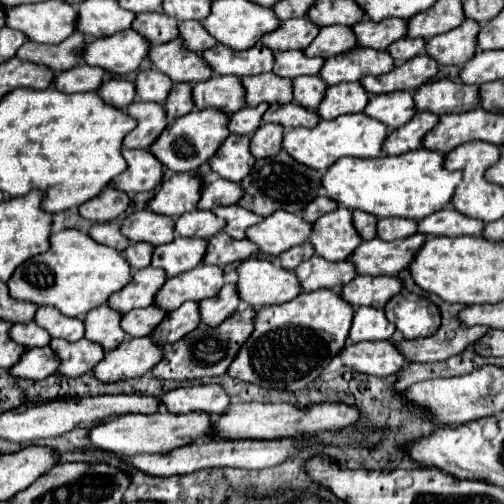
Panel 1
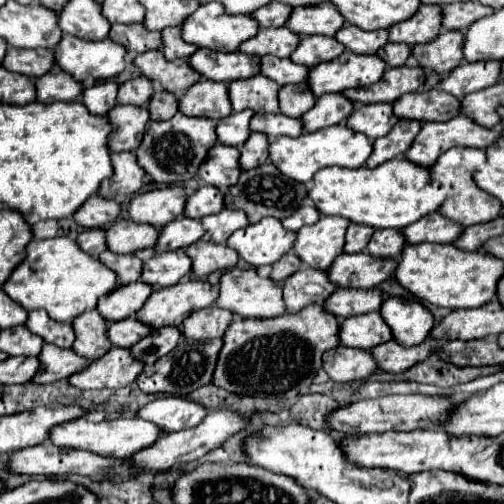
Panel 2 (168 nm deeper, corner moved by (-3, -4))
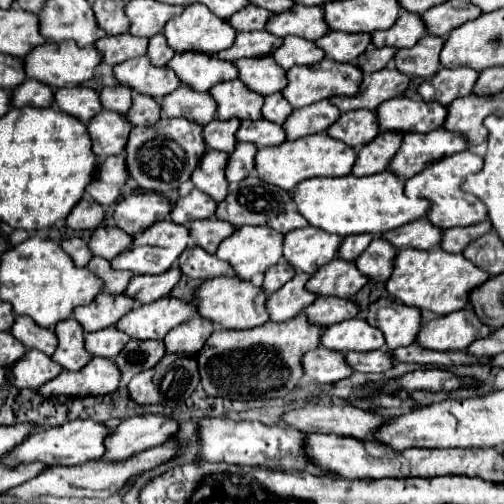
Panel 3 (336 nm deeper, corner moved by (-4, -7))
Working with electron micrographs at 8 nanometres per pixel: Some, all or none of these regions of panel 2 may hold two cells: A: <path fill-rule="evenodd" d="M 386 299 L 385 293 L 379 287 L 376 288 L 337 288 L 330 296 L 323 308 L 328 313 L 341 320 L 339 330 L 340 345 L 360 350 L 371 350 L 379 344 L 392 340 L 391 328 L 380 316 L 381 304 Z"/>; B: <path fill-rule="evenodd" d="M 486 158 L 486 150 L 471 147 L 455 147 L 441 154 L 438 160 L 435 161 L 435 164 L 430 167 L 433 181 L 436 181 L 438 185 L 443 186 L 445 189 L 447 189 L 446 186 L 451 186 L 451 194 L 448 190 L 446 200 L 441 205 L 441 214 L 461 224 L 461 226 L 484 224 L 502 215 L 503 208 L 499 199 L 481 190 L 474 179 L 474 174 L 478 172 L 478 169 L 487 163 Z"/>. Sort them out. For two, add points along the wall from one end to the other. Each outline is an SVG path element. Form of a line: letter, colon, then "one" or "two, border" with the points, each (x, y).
A: two, border (379, 312), (370, 311), (350, 315), (341, 320)
B: one

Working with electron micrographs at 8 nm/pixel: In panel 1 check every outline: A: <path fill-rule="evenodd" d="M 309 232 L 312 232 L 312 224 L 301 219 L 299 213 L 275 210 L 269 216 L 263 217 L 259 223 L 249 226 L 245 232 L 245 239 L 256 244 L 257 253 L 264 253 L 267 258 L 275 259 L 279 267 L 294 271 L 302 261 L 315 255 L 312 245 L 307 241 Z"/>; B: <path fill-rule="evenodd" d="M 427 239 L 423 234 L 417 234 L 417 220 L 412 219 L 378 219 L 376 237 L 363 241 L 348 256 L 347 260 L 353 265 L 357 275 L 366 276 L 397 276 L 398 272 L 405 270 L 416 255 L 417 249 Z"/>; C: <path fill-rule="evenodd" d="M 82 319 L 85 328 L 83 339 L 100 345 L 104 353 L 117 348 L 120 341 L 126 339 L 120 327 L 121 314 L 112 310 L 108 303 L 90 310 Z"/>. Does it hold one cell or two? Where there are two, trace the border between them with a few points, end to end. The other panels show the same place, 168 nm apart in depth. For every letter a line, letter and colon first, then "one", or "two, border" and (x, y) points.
A: two, border (306, 241), (282, 251), (274, 258)
B: two, border (416, 233), (389, 241), (376, 237)
C: one

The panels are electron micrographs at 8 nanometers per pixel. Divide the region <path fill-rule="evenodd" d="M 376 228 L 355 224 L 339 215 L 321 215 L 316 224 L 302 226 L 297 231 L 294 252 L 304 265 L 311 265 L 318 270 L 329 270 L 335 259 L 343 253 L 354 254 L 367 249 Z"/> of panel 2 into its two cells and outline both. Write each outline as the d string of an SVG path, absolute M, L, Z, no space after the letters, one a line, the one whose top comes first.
M321 215L316 224L302 226L297 231L294 252L304 265L329 270L335 259L344 253L346 230L352 224L339 215Z
M349 224L346 230L344 253L354 254L366 251L375 229L363 224Z

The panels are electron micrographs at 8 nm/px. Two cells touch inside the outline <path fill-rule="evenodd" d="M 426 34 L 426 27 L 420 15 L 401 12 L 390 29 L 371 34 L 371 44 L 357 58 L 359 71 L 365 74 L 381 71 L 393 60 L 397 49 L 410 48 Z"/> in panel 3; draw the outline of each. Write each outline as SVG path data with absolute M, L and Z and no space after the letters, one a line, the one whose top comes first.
M401 12L390 29L376 31L371 34L373 47L393 47L394 49L410 48L426 34L426 27L420 15Z
M370 44L364 54L358 56L357 67L363 75L381 71L388 62L393 60L396 50L389 46L376 48L373 47L373 44Z

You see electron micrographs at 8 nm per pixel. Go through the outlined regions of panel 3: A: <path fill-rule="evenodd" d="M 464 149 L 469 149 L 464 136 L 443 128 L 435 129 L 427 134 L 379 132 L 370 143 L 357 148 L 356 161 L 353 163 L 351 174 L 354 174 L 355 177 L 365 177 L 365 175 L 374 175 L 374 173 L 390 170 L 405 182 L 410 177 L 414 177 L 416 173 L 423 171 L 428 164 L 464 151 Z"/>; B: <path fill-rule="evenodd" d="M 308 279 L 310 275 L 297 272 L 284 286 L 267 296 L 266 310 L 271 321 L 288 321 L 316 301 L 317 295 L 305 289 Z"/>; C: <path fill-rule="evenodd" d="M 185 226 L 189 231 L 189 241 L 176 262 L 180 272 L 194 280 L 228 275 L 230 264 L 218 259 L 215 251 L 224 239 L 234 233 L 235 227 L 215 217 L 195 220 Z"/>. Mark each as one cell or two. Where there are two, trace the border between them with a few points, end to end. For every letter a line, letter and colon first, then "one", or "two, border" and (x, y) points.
A: two, border (403, 134), (401, 143), (387, 163), (387, 169)
B: one
C: two, border (187, 248), (195, 245), (214, 254)

